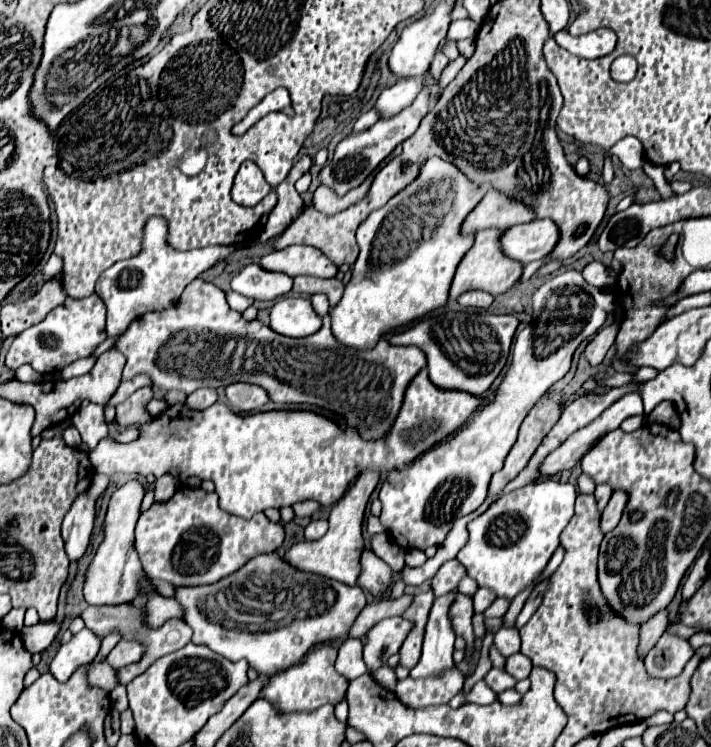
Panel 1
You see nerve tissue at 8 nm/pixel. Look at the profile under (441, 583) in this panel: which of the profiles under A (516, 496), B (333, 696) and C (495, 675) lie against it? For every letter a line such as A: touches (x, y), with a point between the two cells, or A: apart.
A: touches (463, 566)
B: apart
C: apart

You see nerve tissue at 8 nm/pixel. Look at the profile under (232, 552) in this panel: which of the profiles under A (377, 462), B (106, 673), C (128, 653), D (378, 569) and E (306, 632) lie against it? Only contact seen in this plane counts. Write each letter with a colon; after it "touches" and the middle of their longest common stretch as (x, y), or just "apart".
A: touches (230, 512)
B: apart
C: apart
D: apart
E: touches (228, 574)

